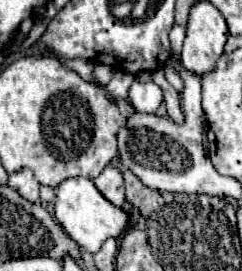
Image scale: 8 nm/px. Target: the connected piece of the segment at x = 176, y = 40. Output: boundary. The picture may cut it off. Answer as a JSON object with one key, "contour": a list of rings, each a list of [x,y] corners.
{"contour":[[[175,24],[173,30],[171,30],[171,34],[169,34],[169,38],[171,38],[171,48],[173,48],[173,52],[179,54],[179,52],[181,52],[181,46],[183,46],[183,40],[185,40],[185,28],[179,26],[179,24]]]}

